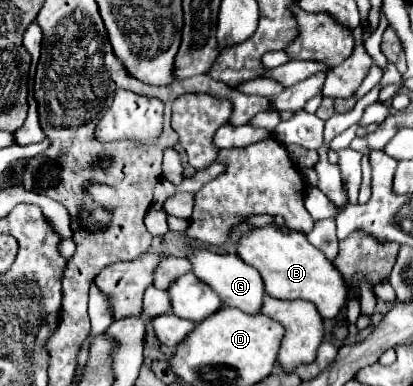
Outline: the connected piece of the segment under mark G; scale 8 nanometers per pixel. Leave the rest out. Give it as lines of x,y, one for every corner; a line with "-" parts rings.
207,249
193,251
189,255
189,261
193,263
193,273
201,281
211,285
213,291
217,291
217,295
223,299
225,305
237,307
237,309
241,309
245,313
251,313
251,315
261,313
261,303
263,303
263,297
265,297
265,287
263,287
263,279
261,279
257,269
247,265
237,255
219,255
219,253
211,253

